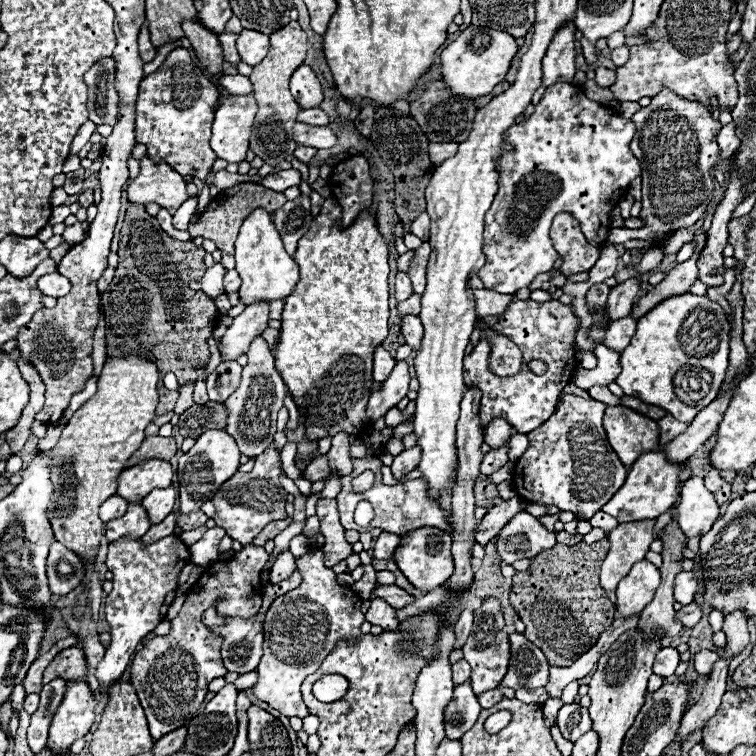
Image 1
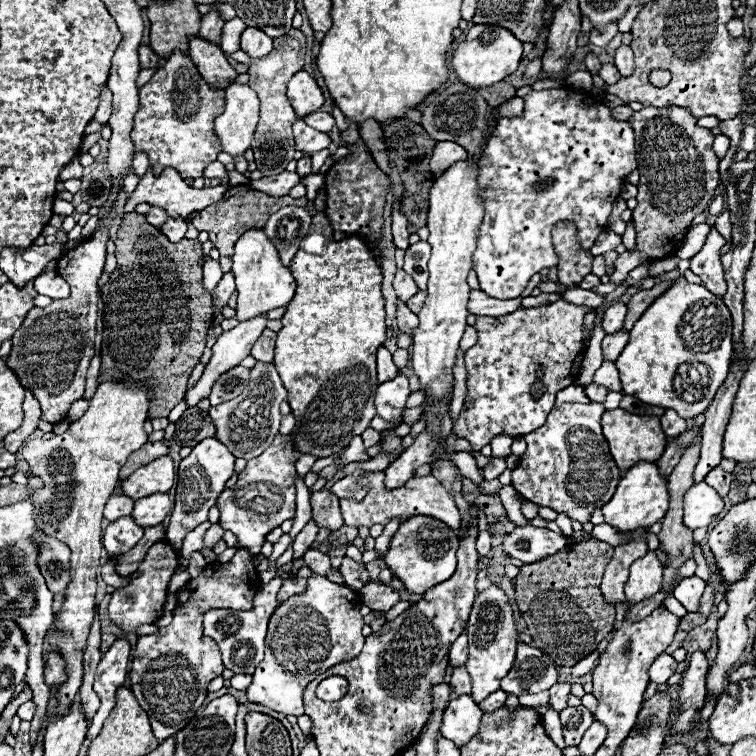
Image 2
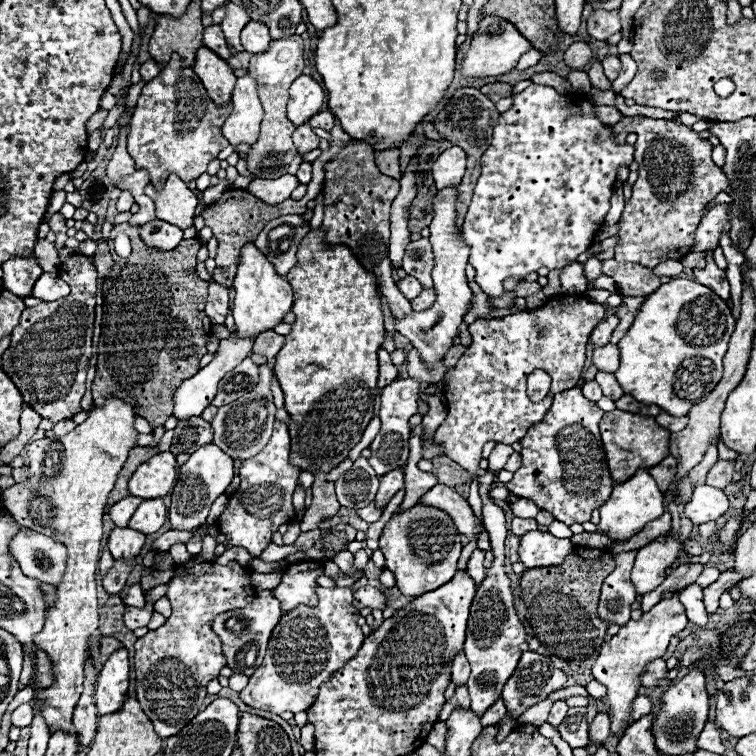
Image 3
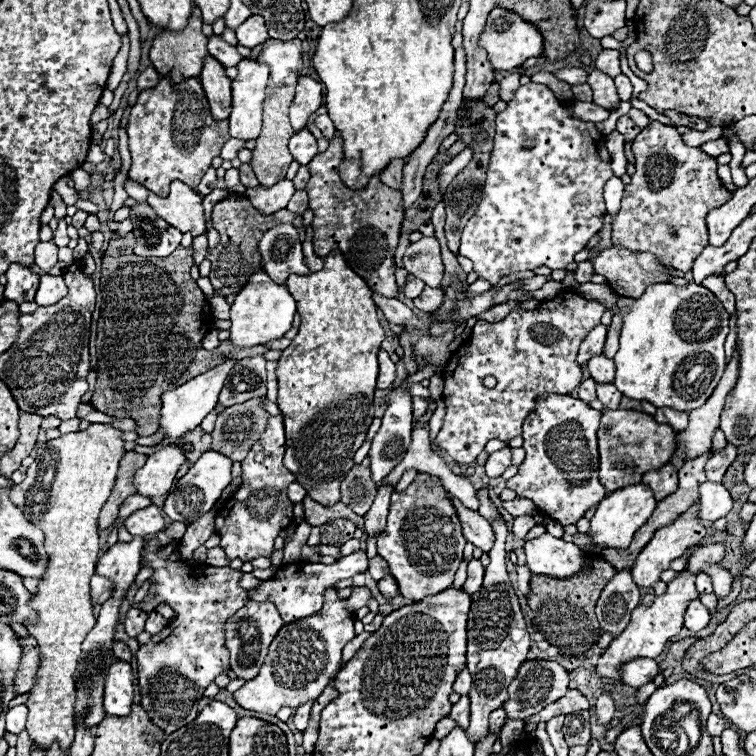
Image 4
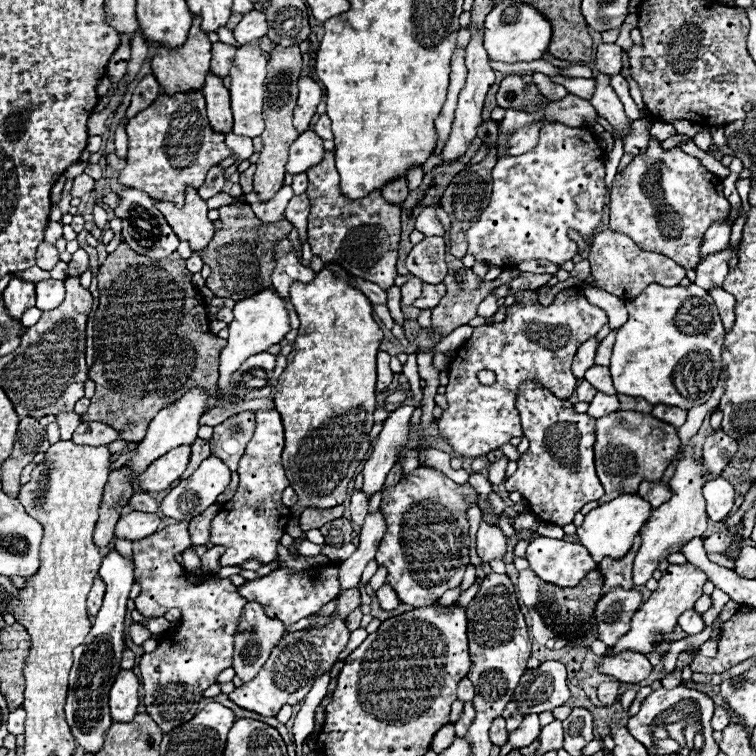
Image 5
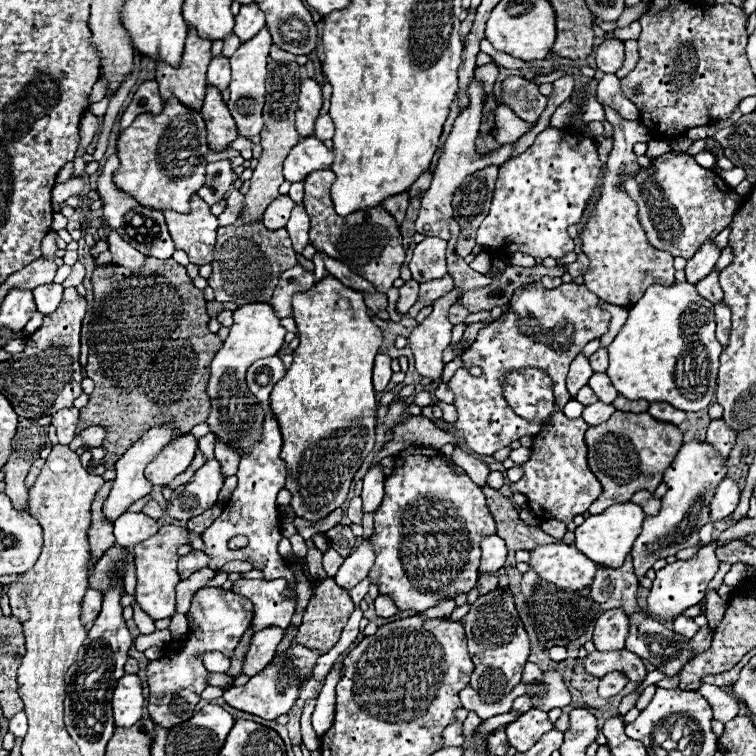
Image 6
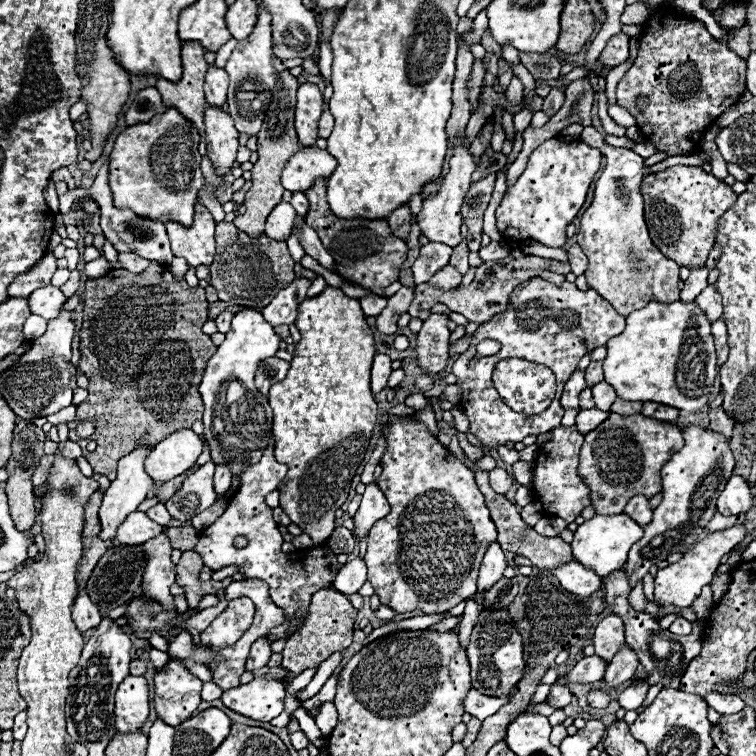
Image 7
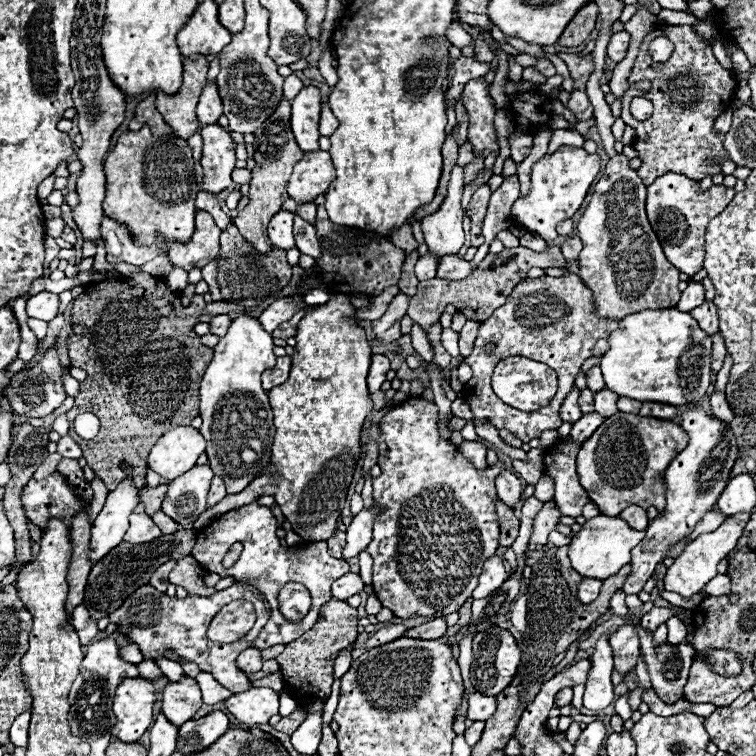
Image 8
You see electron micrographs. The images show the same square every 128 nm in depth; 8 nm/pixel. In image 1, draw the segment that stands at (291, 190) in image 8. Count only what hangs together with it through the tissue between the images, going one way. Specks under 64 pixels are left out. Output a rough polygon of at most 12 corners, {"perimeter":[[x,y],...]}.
{"perimeter":[[296,122],[296,144],[316,150],[336,146],[330,126]]}

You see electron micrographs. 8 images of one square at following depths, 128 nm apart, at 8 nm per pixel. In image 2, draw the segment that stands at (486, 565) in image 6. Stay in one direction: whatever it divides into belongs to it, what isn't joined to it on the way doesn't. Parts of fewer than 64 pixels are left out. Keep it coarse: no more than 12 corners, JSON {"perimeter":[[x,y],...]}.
{"perimeter":[[364,472],[362,502],[340,500],[346,526],[386,526],[394,518],[462,516],[434,476],[384,486],[384,472]]}

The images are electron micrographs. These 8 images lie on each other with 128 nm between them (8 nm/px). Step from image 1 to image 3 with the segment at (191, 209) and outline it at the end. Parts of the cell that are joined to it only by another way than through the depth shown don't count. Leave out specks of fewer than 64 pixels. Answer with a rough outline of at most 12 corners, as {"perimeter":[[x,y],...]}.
{"perimeter":[[158,218],[142,226],[146,246],[172,250],[182,230]]}

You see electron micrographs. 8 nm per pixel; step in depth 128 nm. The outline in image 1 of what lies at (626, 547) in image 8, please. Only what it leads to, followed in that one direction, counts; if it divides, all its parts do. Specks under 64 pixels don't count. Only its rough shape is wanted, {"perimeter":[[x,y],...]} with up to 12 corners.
{"perimeter":[[642,454],[602,512],[658,518],[680,492],[684,462]]}

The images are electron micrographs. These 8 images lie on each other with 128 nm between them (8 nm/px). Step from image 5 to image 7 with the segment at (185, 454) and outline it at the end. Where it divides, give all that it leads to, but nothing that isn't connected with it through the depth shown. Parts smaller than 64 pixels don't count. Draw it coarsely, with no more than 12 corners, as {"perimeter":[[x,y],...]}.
{"perimeter":[[190,428],[152,448],[146,472],[158,484],[192,468],[202,436]]}

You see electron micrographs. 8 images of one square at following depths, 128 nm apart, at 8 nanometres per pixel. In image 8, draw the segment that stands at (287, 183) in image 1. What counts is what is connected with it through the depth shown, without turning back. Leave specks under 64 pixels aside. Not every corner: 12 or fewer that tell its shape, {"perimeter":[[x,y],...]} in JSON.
{"perimeter":[[280,210],[268,224],[272,246],[294,248],[294,212]]}

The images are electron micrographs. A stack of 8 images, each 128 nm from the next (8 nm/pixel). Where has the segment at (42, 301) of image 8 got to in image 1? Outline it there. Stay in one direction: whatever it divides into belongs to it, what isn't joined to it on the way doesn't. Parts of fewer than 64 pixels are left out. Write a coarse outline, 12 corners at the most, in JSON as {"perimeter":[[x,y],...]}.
{"perimeter":[[58,272],[38,280],[44,296],[60,298],[70,292],[70,282]]}

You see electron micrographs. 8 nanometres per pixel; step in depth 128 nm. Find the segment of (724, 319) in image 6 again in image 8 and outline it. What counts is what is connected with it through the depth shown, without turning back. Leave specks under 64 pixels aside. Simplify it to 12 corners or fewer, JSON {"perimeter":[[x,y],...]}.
{"perimeter":[[720,332],[712,336],[712,372],[722,368],[726,346]]}

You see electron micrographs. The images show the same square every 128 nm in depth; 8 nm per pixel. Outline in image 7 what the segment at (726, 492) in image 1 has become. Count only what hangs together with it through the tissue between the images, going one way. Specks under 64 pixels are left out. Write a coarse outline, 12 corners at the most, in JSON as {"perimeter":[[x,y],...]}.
{"perimeter":[[722,408],[710,410],[708,430],[732,438],[734,422]]}

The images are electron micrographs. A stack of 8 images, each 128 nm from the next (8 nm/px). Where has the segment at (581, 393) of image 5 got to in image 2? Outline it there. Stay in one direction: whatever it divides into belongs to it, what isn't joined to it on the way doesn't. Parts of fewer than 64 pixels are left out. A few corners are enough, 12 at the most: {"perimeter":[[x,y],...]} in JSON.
{"perimeter":[[592,383],[584,393],[594,402],[604,402],[608,390]]}

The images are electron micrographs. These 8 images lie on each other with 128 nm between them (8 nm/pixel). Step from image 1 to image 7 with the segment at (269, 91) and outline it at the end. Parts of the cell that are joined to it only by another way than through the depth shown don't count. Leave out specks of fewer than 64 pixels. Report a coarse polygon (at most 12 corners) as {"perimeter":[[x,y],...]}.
{"perimeter":[[278,82],[258,132],[258,162],[236,228],[264,232],[282,200],[280,170],[300,150],[294,130],[298,82]]}

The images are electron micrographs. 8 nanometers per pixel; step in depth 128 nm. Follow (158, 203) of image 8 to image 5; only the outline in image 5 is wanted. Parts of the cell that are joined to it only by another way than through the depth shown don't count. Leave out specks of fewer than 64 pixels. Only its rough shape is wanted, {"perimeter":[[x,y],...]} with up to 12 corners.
{"perimeter":[[202,92],[126,124],[120,184],[182,206],[232,152]]}

